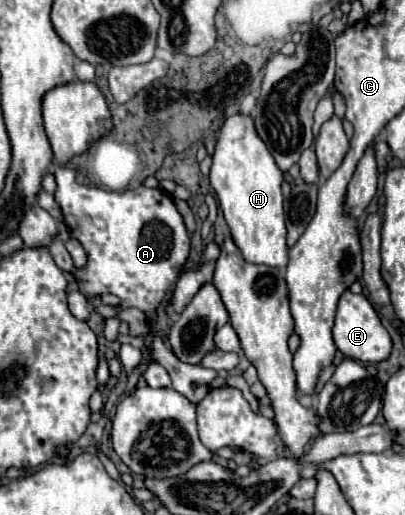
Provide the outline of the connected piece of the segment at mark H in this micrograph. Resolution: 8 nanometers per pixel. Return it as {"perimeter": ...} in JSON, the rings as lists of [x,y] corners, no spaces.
{"perimeter":[[[240,111],[230,115],[224,121],[214,147],[210,187],[218,197],[232,239],[248,263],[270,267],[286,267],[288,263],[282,183],[284,173],[276,165],[272,153],[268,153],[264,141],[260,141],[252,117]]]}

